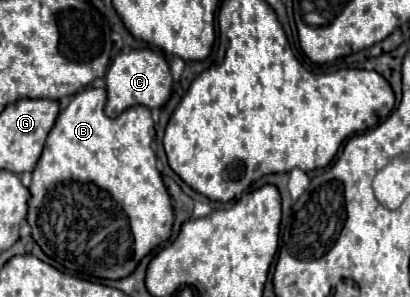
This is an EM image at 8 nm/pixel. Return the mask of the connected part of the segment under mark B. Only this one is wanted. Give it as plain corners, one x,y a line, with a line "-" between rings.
87,88
83,92
79,92
65,110
61,110
47,142
45,142
45,148
43,148
43,154
37,162
37,168
33,170
33,182
29,186
29,192
31,192
31,200
29,200
29,216
27,216
27,222
31,226
31,232
33,232
33,240
41,246
41,250
51,258
53,266
69,276
77,276
81,280
121,280
121,278
127,278
135,272
135,268
139,266
139,262
151,252
155,250
159,244
163,244
165,240
169,240
171,236
171,228
173,228
173,206
171,206
171,200
169,200
169,194
167,194
167,188
163,184
163,178
161,174
157,172
157,158
155,158
155,152
151,148
151,142
153,142
153,118
151,118
151,112
149,108
145,106
135,106
135,108
129,108
125,110
123,114
119,114
115,120
107,118
105,112
105,92
103,88

